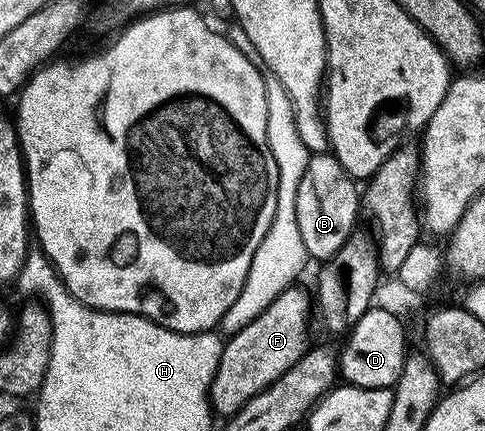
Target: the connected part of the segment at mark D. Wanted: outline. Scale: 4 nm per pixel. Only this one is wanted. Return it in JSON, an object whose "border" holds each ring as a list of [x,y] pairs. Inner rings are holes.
{"border":[[[370,307],[366,310],[356,325],[349,329],[344,337],[345,345],[339,348],[339,376],[345,384],[354,384],[357,388],[392,388],[396,384],[399,374],[403,374],[405,357],[405,328],[402,317],[393,316],[386,310]]]}

